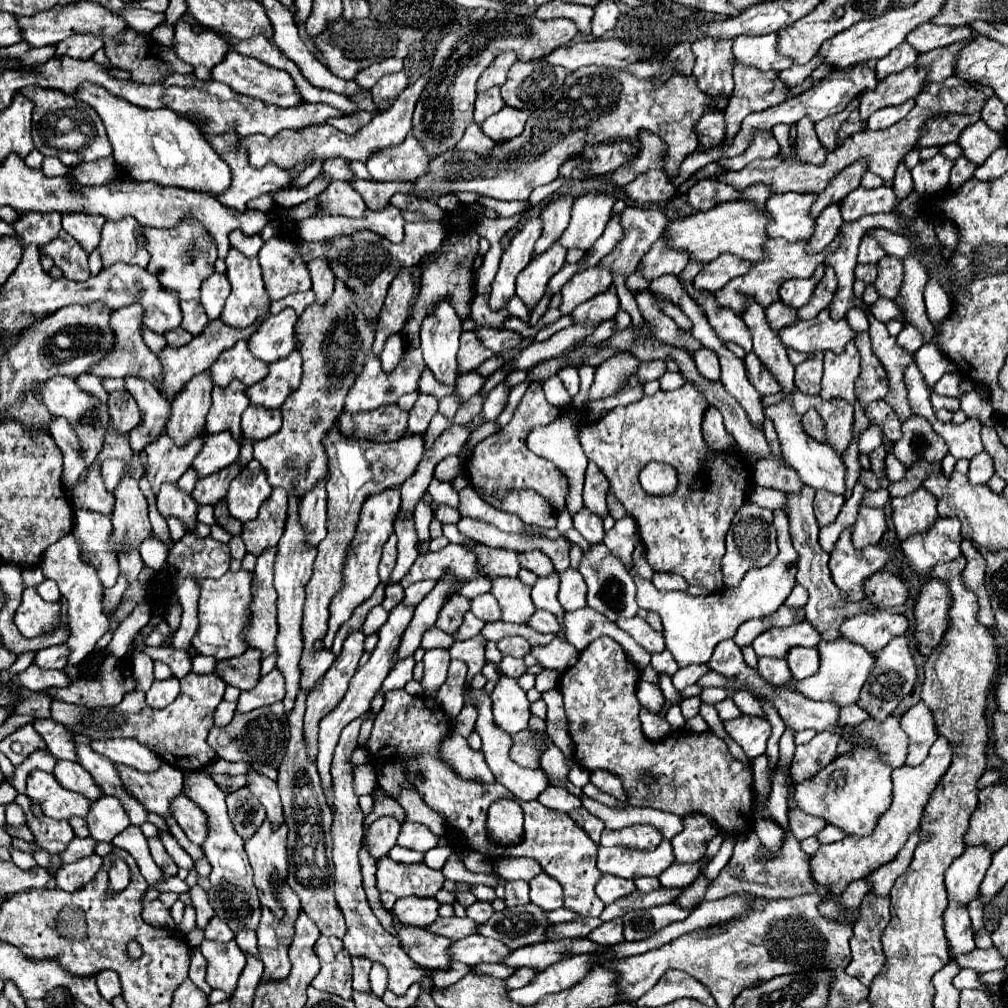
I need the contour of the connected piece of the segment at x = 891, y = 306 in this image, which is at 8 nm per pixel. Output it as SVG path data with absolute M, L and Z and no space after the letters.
M882 297L872 305L872 315L882 323L888 323L892 319L898 319L898 321L904 319L904 311L900 305L896 305L894 299L882 299Z

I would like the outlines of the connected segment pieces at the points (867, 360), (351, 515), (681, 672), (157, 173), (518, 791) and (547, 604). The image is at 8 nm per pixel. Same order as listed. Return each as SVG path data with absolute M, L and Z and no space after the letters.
M862 331L856 335L854 341L856 341L860 355L862 355L862 373L860 373L860 381L858 381L858 401L864 401L864 405L868 405L874 399L886 397L888 379L886 379L884 367L880 365L878 357L872 351L870 333Z
M334 427L330 433L324 437L324 447L328 455L328 469L330 469L330 479L326 481L326 491L328 491L328 535L326 539L318 545L318 557L314 561L314 575L306 585L306 605L304 605L304 617L302 617L302 637L304 639L304 653L300 659L300 689L310 693L324 673L330 669L334 663L336 655L330 649L316 649L316 641L322 641L326 637L328 629L328 617L330 617L330 603L332 597L342 589L344 585L344 561L348 555L348 549L352 545L352 539L356 535L358 527L358 515L360 507L364 503L364 497L368 493L380 493L388 487L400 487L418 467L422 459L422 437L412 437L406 435L398 439L398 445L390 445L390 455L368 455L366 447L358 439L348 439L342 437L340 431Z
M690 665L690 667L684 667L684 669L678 669L678 673L676 673L676 677L672 677L672 683L674 683L674 687L676 689L684 689L684 687L688 687L688 685L692 685L692 683L696 683L698 681L698 677L700 675L704 675L704 673L708 673L710 671L710 667L708 665Z
M82 85L76 99L92 105L104 121L108 139L114 149L114 161L120 163L136 181L152 181L164 187L198 191L208 197L220 197L228 191L232 173L210 143L200 137L192 121L172 113L172 109L140 109L120 97L112 97L98 85Z
M470 687L470 689L464 693L464 697L466 697L466 699L472 697L472 699L478 703L478 723L476 723L476 731L478 731L478 735L482 737L482 753L486 755L486 763L488 763L490 771L494 773L496 781L502 783L504 787L508 787L508 789L514 793L516 799L522 799L522 801L532 801L532 799L536 799L538 793L548 787L548 779L546 779L544 771L540 771L540 769L526 769L526 767L520 767L518 763L510 761L508 751L510 751L510 747L512 747L512 739L510 739L510 735L508 735L506 731L500 731L500 729L496 727L494 717L492 717L492 709L490 709L490 701L488 701L488 693L486 693L484 689L476 691L476 689Z
M556 571L550 577L538 579L532 587L532 601L534 601L536 609L544 609L554 615L562 615L564 609L560 607L556 593L558 593L558 573Z

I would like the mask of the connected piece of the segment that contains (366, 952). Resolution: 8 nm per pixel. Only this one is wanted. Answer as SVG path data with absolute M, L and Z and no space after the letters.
M372 711L364 713L362 717L350 721L350 725L344 727L338 747L334 751L334 761L332 761L332 781L334 781L334 823L332 823L332 839L334 839L334 851L332 851L332 859L334 859L334 867L336 867L336 901L344 913L346 919L346 935L344 935L344 949L350 955L362 955L368 957L370 961L382 963L388 969L388 989L396 995L404 995L408 991L408 987L412 983L420 983L422 989L432 989L432 979L430 979L430 971L422 969L420 965L416 965L402 949L400 945L396 945L396 937L392 937L376 919L376 915L372 913L368 901L366 901L366 893L362 887L362 873L360 873L360 863L358 863L358 849L362 843L362 819L364 813L358 807L358 797L354 793L354 775L352 769L354 765L350 763L350 755L352 751L358 747L356 739L360 733L360 725L364 719L374 717Z

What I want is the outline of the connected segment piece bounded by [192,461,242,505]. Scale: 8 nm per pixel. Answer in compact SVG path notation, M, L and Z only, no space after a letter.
M236 461L234 465L228 465L226 469L220 469L208 477L202 477L196 481L196 489L192 491L192 497L198 505L216 505L220 499L226 497L228 485L238 473L242 471L242 463Z

